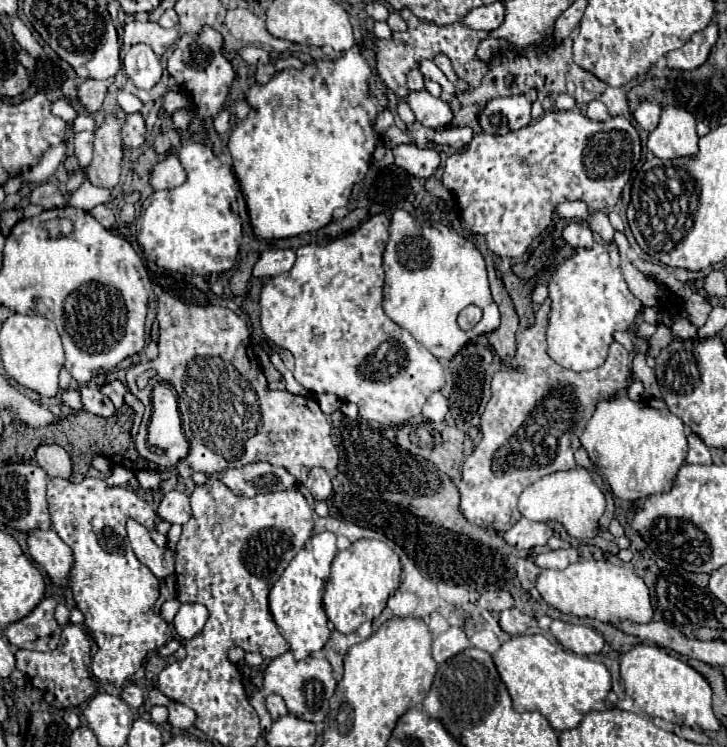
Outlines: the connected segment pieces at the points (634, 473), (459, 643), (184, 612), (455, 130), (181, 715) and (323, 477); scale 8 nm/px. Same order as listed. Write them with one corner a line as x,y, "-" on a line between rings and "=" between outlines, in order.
629,397
601,401
585,425
581,445
611,485
613,495
625,501
667,493
689,449
683,421
667,409
665,401
643,399
637,403
=
449,627
445,633
437,635
433,641
433,659
437,663
443,663
451,659
453,655
461,653
463,649
469,647
469,639
463,633
461,627
=
183,603
173,619
173,627
181,639
191,639
203,629
207,617
209,617
209,611
203,605
=
449,127
449,129
435,131
433,143
447,145
447,147
453,147
455,151
461,151
471,139
473,139
473,131
469,127
=
171,701
169,703
169,723
177,729
191,729
195,725
195,719
197,719
197,713
183,705
183,703
175,703
=
315,467
315,469
311,469
305,487
309,489
309,493
315,499
327,499
331,495
331,477
329,477
329,473
325,469

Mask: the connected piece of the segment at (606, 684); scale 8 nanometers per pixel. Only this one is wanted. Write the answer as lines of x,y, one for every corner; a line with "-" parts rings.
517,635
505,641
493,655
493,663
505,683
517,713
537,711
553,729
575,729
591,711
593,703
605,701
611,691
607,667
585,655
577,655
543,635

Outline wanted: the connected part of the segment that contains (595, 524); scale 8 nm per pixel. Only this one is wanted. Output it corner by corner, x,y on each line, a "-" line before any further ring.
577,467
571,471
557,471
551,473
531,487
527,487
521,497
519,497
519,511
523,517
531,521
557,521
565,527
565,531
571,537
585,539
585,537
595,537
599,535
599,519
605,511
605,497
597,483
591,479
587,469

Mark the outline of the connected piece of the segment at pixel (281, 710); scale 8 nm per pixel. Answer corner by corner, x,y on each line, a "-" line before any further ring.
269,695
265,699
265,705
267,705
267,711
269,711
271,719
279,719
279,717
283,717
283,715
289,713
287,707
285,707
285,703
283,703
283,699
279,695

